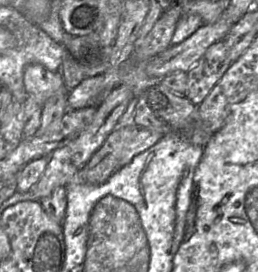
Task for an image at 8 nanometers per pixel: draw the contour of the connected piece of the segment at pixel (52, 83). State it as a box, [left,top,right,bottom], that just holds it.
[24,63,64,105]

